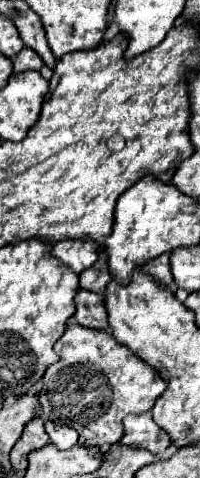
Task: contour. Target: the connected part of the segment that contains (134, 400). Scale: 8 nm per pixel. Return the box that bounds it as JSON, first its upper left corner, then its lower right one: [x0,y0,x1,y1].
[38,289,166,445]

